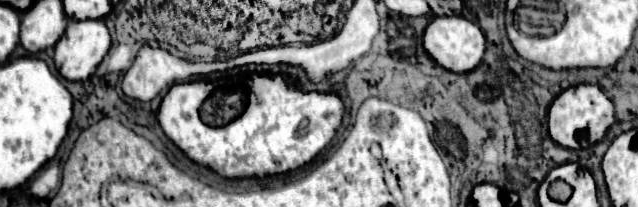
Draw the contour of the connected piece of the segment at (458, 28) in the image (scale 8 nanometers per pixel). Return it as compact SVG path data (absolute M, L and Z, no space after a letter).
M442 16L442 18L434 18L428 24L424 32L424 48L442 68L458 74L466 74L472 72L484 60L486 38L480 26L466 20L464 16Z

